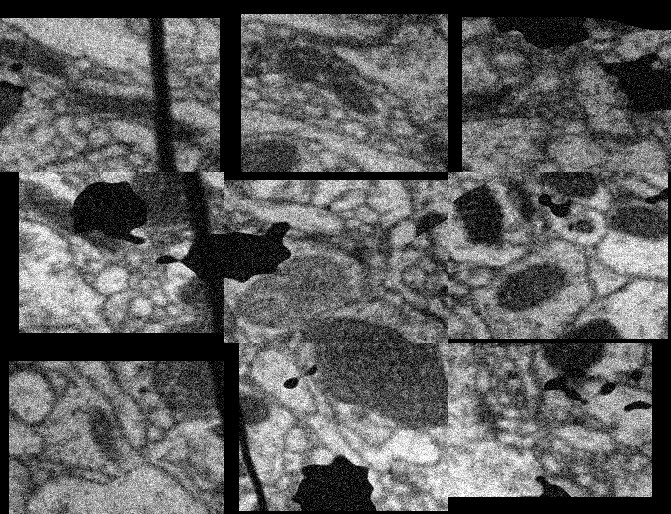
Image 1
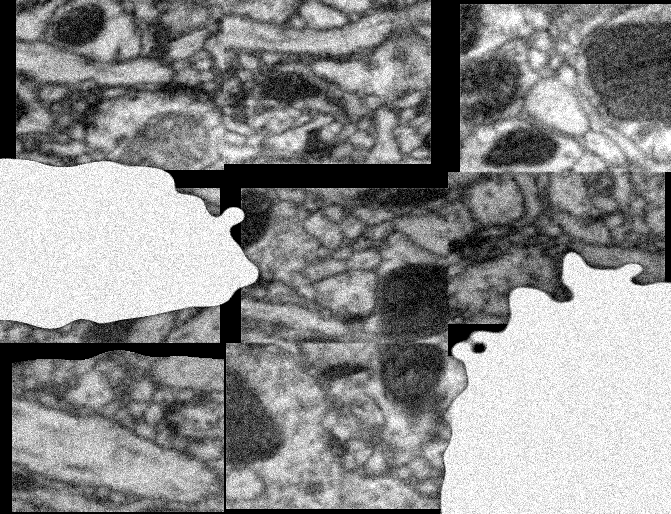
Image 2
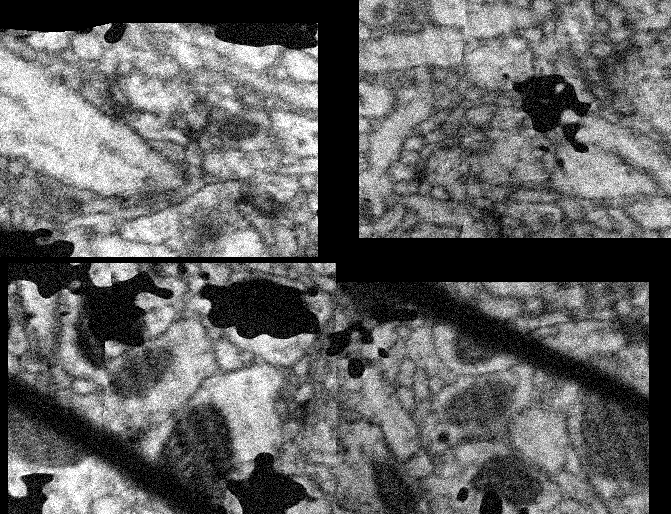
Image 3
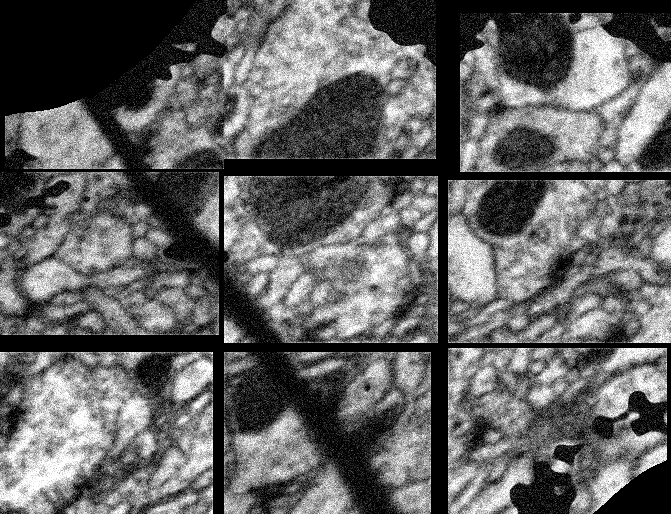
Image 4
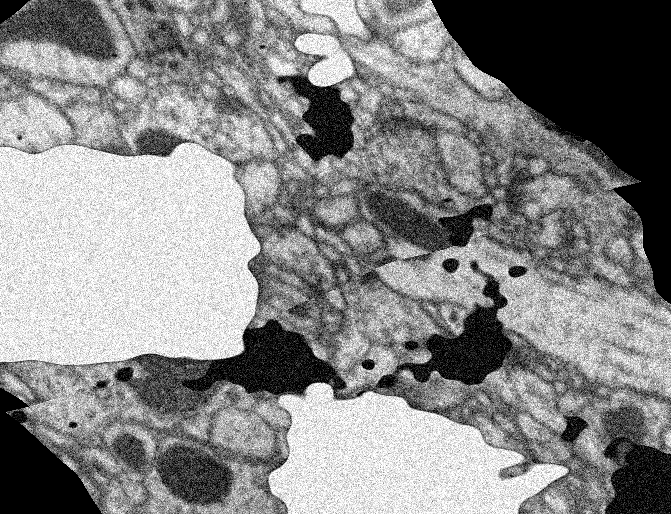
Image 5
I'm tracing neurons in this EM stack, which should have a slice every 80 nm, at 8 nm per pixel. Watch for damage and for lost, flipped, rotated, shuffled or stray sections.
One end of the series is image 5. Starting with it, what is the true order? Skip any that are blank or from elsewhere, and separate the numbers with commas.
5, 4, 3, 2, 1

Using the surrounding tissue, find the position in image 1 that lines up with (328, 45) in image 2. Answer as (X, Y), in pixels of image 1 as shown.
(347, 32)

